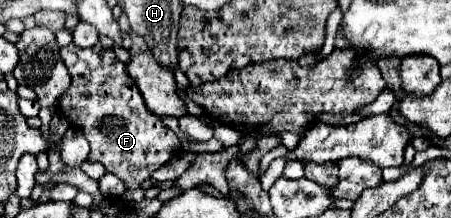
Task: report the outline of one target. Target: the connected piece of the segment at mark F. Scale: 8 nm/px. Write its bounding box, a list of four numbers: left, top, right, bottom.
[57,43,181,189]

